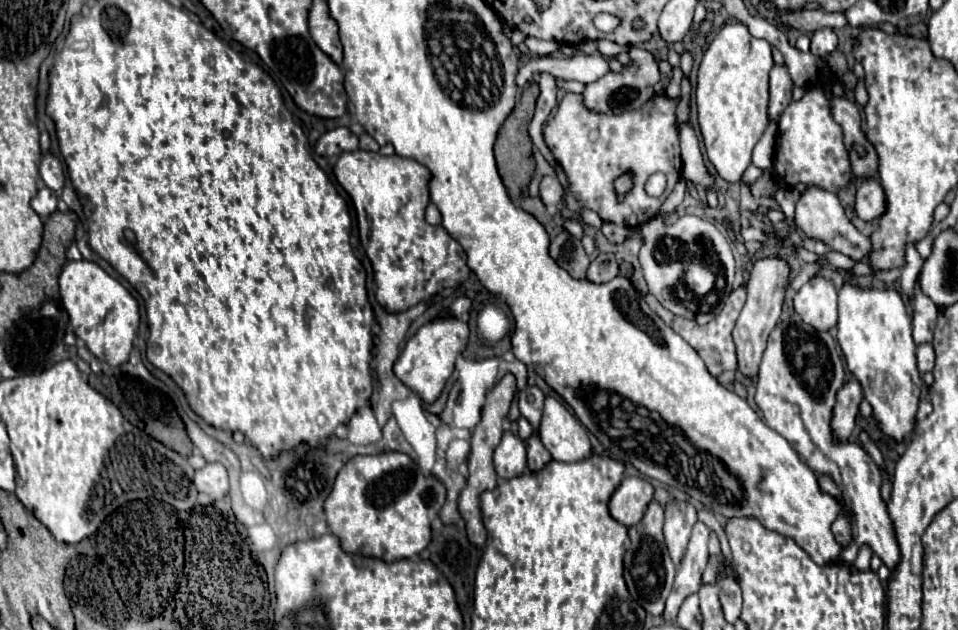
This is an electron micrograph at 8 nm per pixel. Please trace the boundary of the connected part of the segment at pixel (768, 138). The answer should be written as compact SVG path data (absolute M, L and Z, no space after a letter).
M771 122L771 124L767 126L767 130L765 130L763 138L759 140L759 144L757 144L753 150L751 160L752 164L762 170L772 169L774 164L776 143L777 124L775 124L775 122Z

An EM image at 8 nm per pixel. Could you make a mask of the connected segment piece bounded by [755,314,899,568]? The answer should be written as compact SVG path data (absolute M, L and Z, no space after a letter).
M793 314L789 320L779 322L769 334L767 350L757 374L755 402L763 412L765 424L779 432L815 474L825 474L839 486L843 502L853 516L854 540L842 551L844 562L853 563L858 548L869 544L883 564L893 568L899 560L899 548L887 506L879 494L879 468L861 444L837 440L831 428L835 396L843 382L845 368L831 334L815 330Z

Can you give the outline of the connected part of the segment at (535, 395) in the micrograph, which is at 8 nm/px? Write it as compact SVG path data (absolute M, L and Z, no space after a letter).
M527 386L519 392L519 410L521 414L537 428L537 420L541 420L541 404L545 400L545 394L537 386Z

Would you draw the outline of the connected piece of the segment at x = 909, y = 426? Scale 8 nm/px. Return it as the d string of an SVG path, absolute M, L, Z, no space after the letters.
M843 282L839 290L839 324L837 340L845 354L847 368L861 382L865 400L871 404L873 414L887 438L903 440L915 426L915 412L921 396L921 376L915 364L915 344L911 338L911 316L899 292L891 288L859 288L851 282Z

